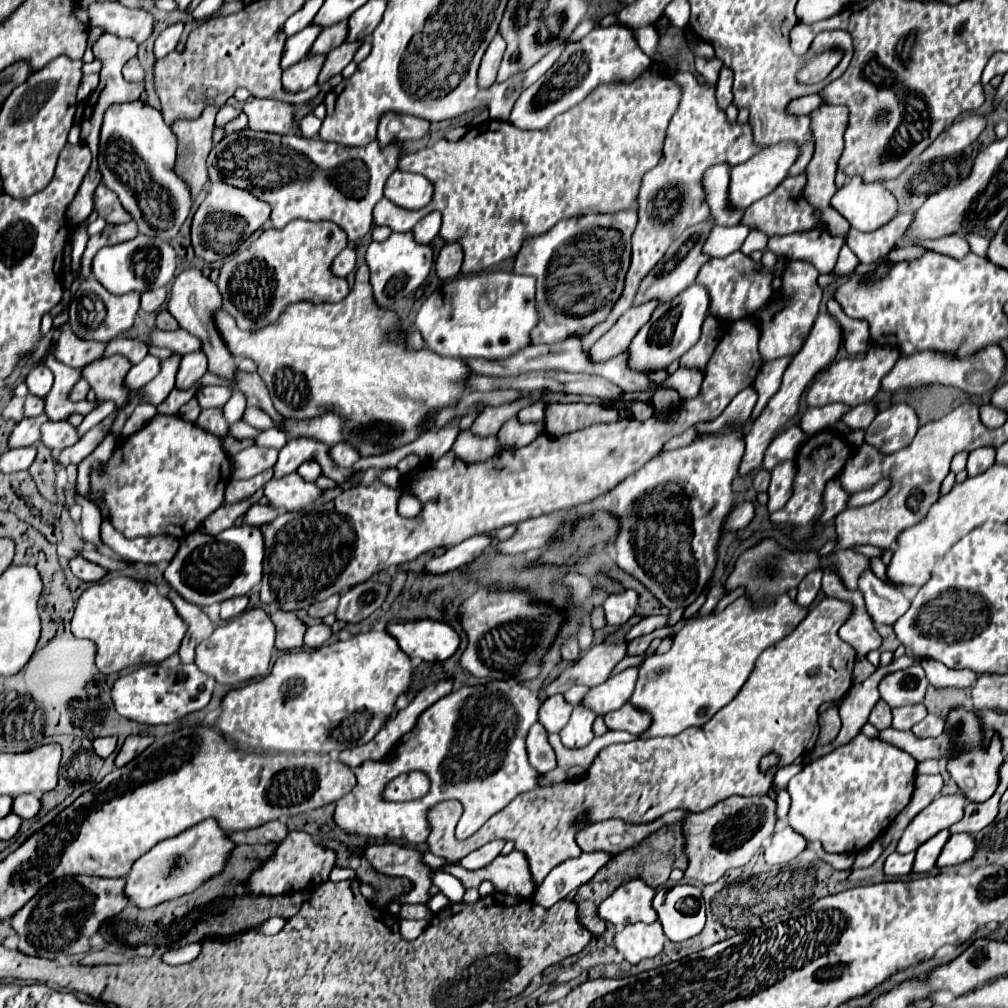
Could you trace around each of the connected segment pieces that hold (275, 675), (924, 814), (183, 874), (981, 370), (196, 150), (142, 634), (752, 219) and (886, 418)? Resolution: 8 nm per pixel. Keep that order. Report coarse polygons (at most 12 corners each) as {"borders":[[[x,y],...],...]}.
{"borders":[[[387,631],[283,653],[221,699],[257,753],[375,737],[413,675]],[[961,793],[937,797],[907,825],[899,853],[915,851],[963,817]],[[205,819],[159,841],[127,875],[141,909],[191,893],[235,845]],[[999,345],[955,359],[923,351],[899,357],[887,393],[941,383],[991,393],[1007,371]],[[217,107],[173,123],[175,173],[193,199],[209,181],[205,159]],[[153,583],[83,591],[75,637],[111,675],[177,653],[187,623]],[[805,173],[747,207],[741,223],[768,237],[817,227]],[[907,403],[879,411],[865,441],[881,453],[907,447],[919,429]]]}

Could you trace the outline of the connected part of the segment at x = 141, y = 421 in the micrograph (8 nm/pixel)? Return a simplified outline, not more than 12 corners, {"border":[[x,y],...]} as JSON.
{"border":[[151,403],[137,405],[127,419],[121,435],[127,437],[143,427],[157,407]]}

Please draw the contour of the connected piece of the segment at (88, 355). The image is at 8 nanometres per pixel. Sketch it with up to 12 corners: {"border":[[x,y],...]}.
{"border":[[67,325],[57,341],[61,363],[81,369],[99,359],[107,343],[75,337]]}

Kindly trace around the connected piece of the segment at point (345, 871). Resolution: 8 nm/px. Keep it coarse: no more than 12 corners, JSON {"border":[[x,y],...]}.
{"border":[[334,866],[329,880],[335,882],[355,879],[355,871]]}

